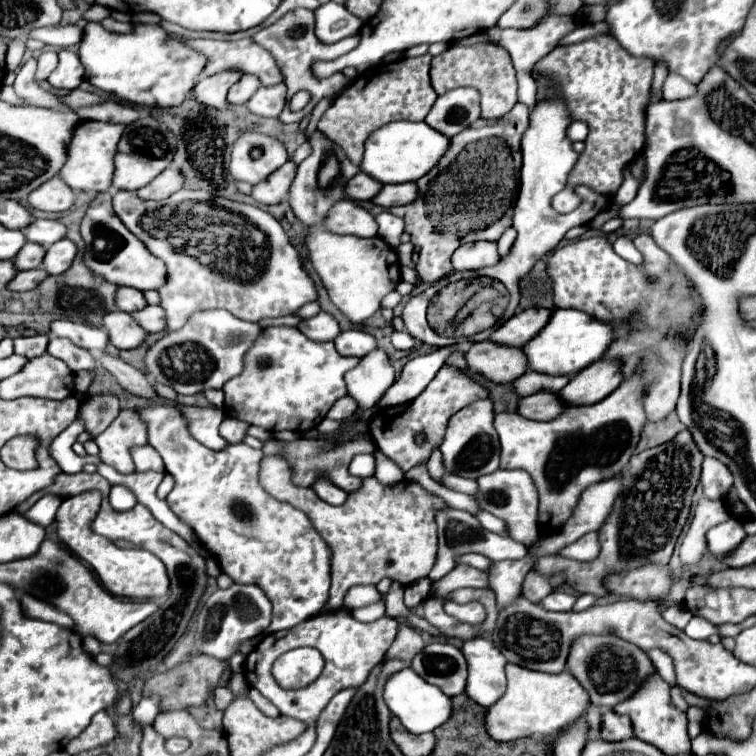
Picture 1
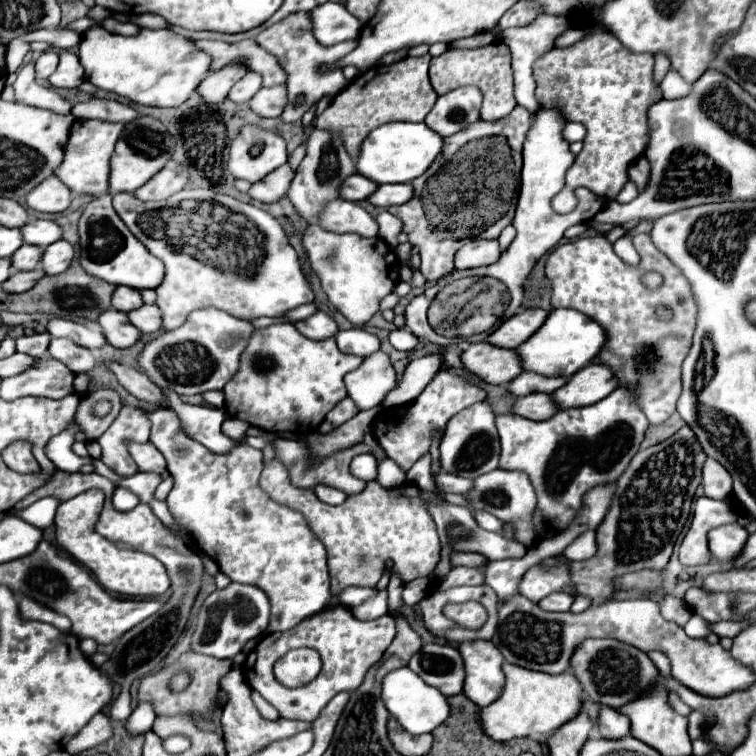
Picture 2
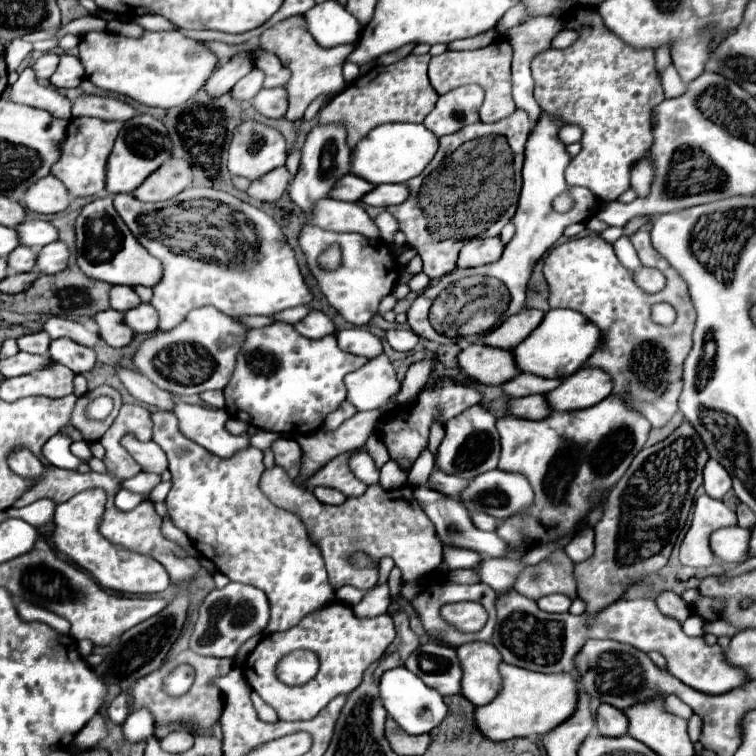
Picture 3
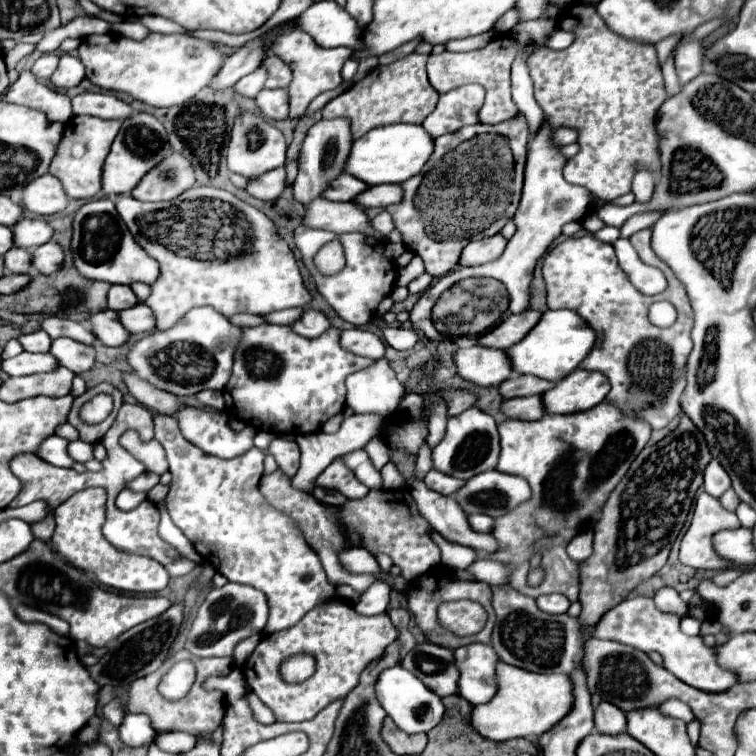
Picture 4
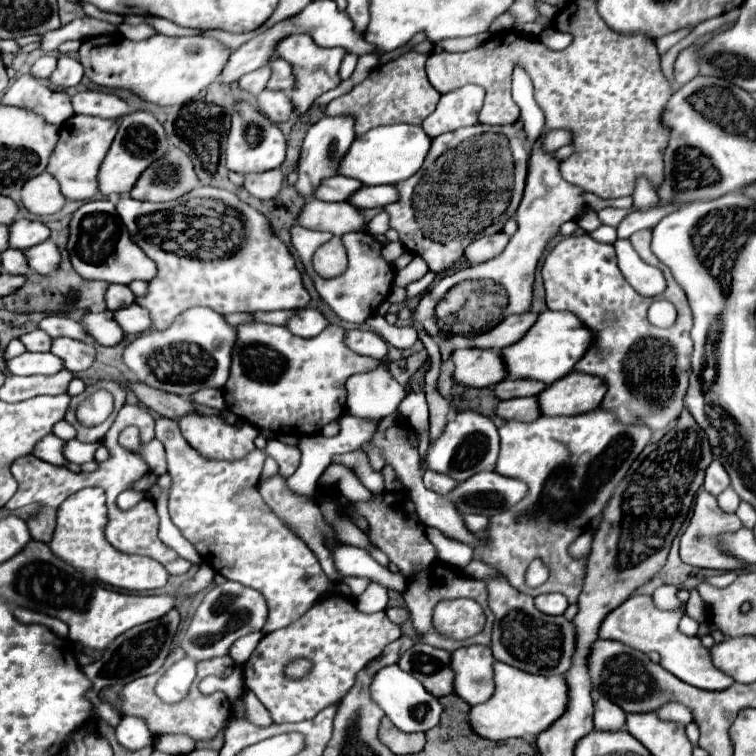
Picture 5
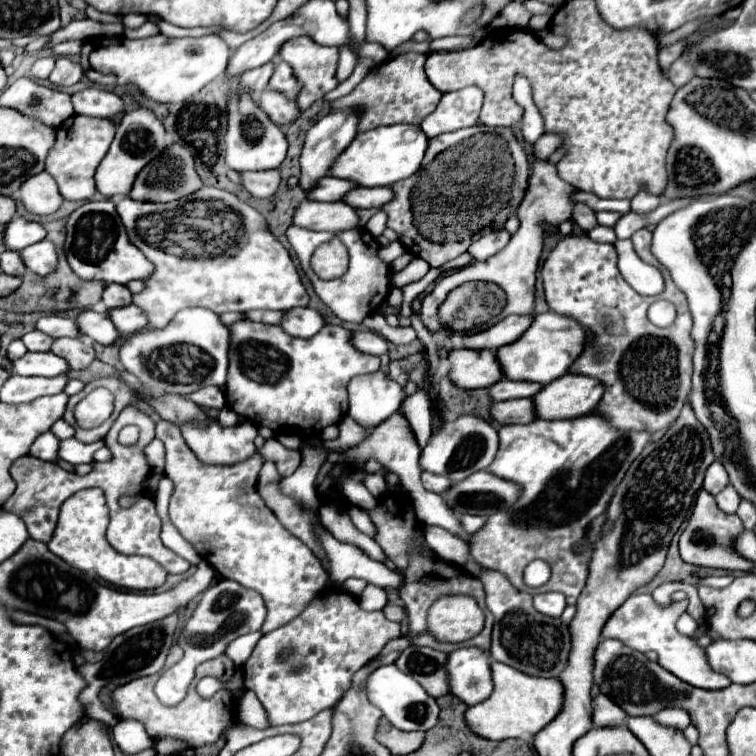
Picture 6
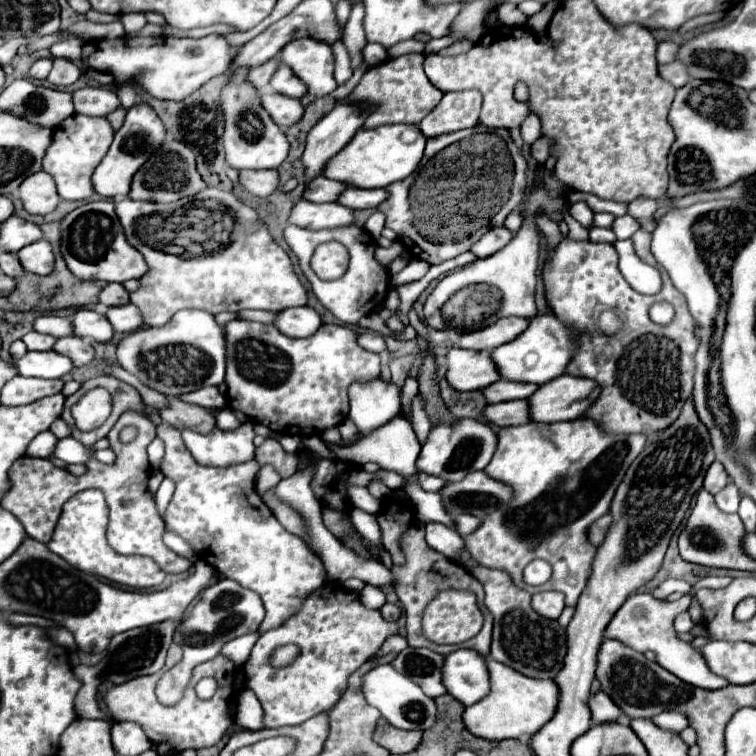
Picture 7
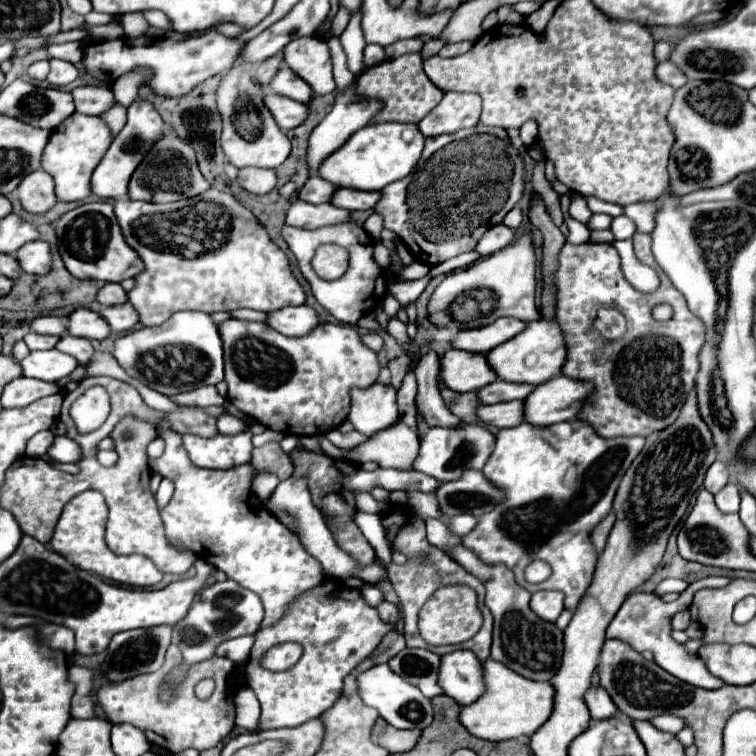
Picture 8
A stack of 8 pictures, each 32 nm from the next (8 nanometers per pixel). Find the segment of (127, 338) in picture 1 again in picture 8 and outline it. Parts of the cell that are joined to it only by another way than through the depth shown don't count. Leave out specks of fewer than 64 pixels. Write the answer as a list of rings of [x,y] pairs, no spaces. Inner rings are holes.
[[[76,308],[74,312],[70,312],[66,318],[66,328],[70,336],[82,336],[90,340],[102,340],[110,334],[106,320],[90,308]]]

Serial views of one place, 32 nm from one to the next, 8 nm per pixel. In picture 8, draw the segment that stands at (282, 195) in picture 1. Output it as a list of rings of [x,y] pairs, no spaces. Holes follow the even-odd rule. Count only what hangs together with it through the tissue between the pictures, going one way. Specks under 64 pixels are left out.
[[[240,168],[238,184],[252,194],[266,194],[276,186],[276,172],[266,168]]]

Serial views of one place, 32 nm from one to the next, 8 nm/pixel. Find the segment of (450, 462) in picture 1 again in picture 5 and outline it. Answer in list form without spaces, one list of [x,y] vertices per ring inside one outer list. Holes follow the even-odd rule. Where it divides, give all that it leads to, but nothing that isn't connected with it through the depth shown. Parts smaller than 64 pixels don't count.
[[[466,410],[466,412],[456,414],[456,418],[446,424],[440,438],[430,442],[424,464],[428,470],[446,474],[446,476],[454,478],[456,482],[462,482],[462,480],[470,478],[470,474],[476,474],[482,470],[492,470],[496,458],[498,458],[498,430],[496,430],[492,418]]]

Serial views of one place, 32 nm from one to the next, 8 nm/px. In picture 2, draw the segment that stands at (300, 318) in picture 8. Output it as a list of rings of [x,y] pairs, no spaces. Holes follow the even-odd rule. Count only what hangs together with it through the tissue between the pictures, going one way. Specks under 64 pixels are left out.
[[[320,310],[314,312],[310,318],[298,322],[296,326],[306,338],[312,338],[312,340],[324,340],[324,338],[330,338],[330,336],[336,336],[336,332],[338,332],[336,322]]]

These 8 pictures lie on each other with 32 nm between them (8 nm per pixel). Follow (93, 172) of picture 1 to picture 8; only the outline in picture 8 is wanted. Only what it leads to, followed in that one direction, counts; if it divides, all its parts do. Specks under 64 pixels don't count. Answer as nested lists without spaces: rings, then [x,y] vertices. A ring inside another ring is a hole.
[[[74,112],[56,130],[52,130],[50,140],[42,152],[42,170],[54,178],[58,200],[76,202],[90,196],[90,176],[106,154],[110,142],[112,138],[108,126],[98,116],[86,116],[80,112]]]

